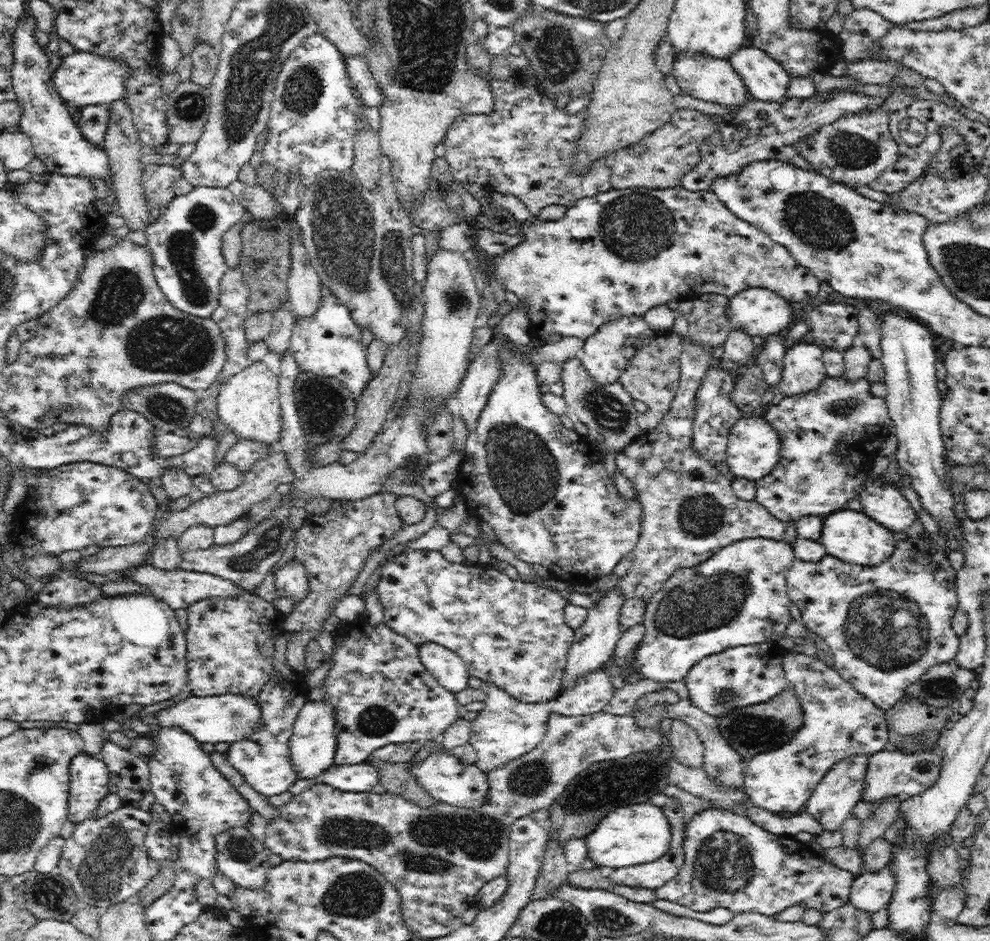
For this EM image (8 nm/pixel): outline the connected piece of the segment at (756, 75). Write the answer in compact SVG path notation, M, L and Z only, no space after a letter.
M740 46L726 56L749 93L762 100L780 101L788 84L784 67L761 48Z

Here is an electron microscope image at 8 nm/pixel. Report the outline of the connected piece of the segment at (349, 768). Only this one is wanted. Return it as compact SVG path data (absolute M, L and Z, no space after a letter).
M334 762L322 770L318 780L341 792L371 791L378 783L376 768L366 762L360 764Z

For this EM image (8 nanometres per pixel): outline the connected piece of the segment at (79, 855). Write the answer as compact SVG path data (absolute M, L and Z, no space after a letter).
M122 805L114 812L87 818L78 823L73 834L64 841L62 856L57 871L73 886L79 903L94 905L102 913L112 901L126 900L137 896L141 888L150 882L150 878L158 872L158 864L148 859L144 836L152 823L151 814L132 805Z

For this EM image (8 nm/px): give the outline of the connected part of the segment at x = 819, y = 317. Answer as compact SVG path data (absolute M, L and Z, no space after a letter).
M825 301L815 308L808 308L810 339L824 348L843 351L852 345L857 334L859 309L843 302Z

